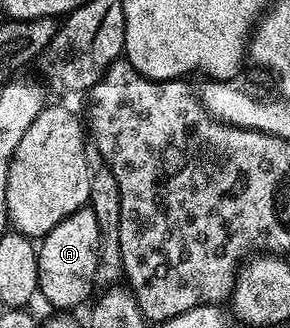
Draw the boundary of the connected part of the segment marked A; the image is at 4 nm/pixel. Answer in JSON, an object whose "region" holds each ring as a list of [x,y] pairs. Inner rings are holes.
{"region":[[[86,204],[59,220],[59,224],[40,239],[36,252],[40,297],[45,297],[54,306],[54,311],[73,312],[71,310],[88,300],[93,290],[92,278],[98,277],[99,220],[95,220],[95,212]]]}

